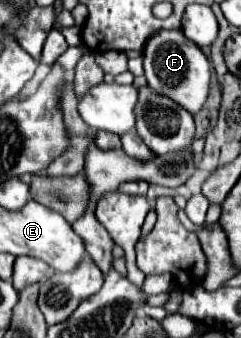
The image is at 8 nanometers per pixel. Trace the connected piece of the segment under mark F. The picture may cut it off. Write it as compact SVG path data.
M160 30L144 46L144 72L148 86L174 102L190 114L198 114L210 94L210 62L202 50L190 42L182 32Z

